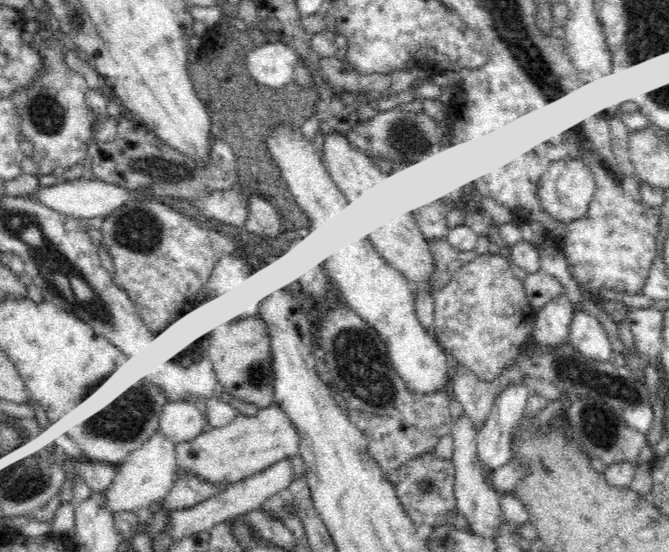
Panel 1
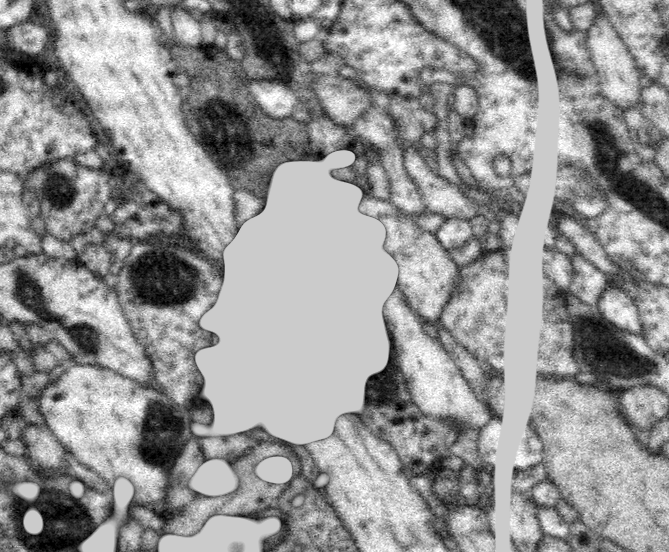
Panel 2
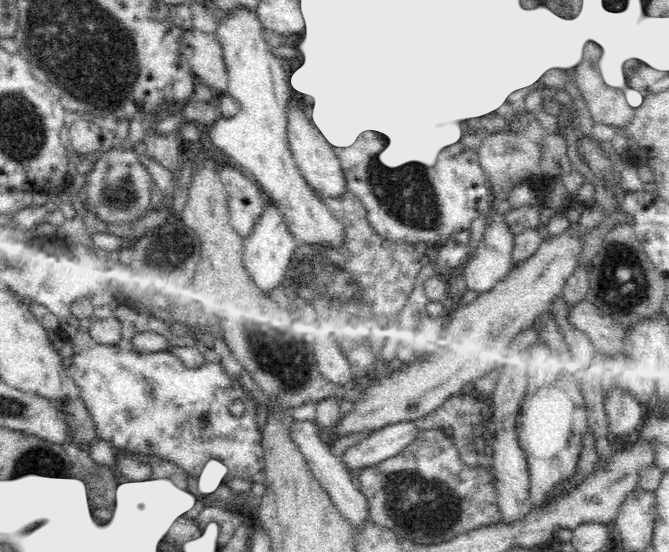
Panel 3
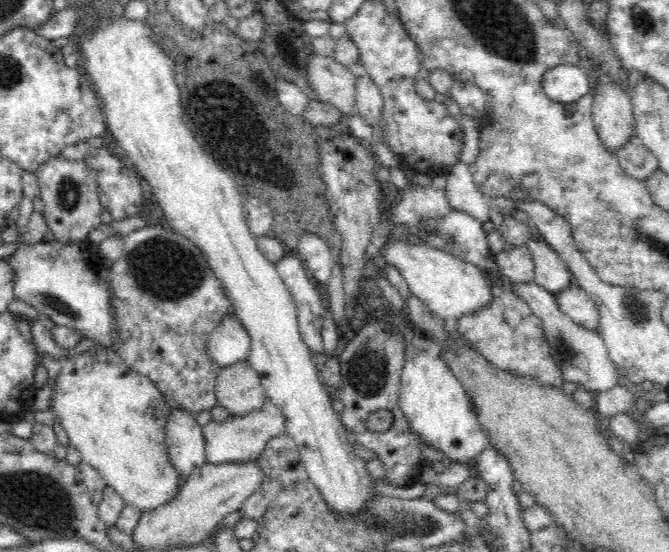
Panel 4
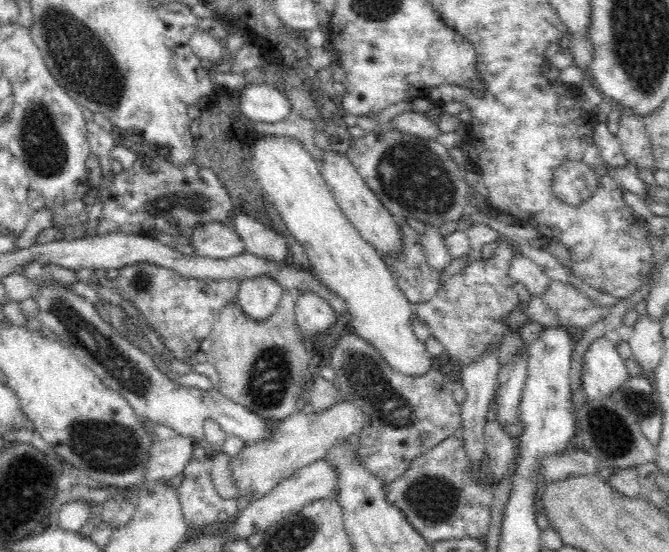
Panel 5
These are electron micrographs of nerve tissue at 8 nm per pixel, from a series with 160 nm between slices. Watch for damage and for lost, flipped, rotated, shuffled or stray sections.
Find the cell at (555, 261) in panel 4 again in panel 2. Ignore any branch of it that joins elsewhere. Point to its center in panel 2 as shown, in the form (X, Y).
(589, 283)

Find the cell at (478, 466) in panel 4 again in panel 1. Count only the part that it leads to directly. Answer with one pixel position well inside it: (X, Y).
(495, 442)

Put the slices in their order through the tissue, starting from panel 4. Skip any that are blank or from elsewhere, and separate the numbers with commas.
4, 2, 1, 5, 3

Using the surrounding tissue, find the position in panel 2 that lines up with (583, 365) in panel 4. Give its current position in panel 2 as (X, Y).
(616, 353)

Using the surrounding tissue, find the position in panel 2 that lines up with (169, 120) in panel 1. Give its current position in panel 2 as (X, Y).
(173, 167)

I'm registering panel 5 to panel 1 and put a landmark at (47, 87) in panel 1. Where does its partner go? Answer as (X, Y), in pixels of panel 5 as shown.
(53, 136)

